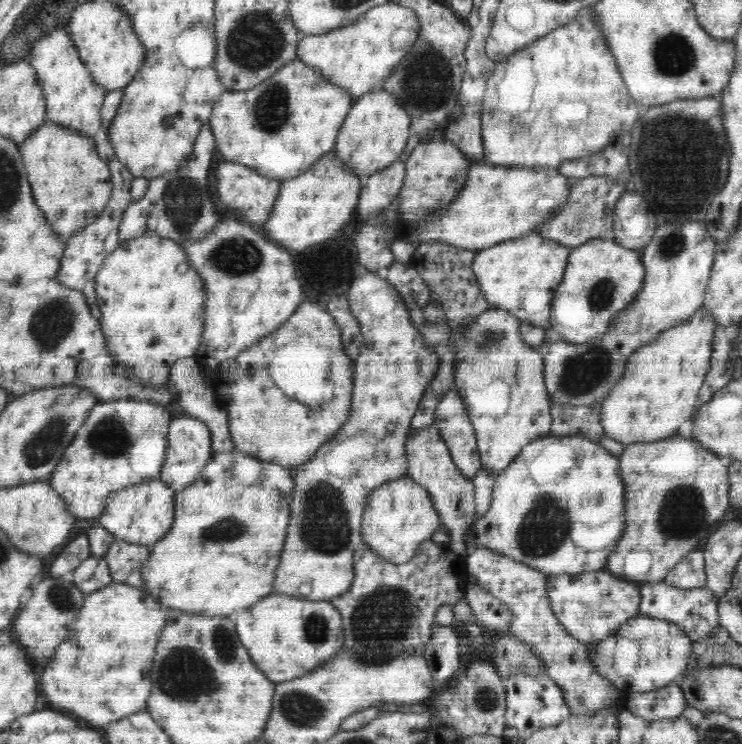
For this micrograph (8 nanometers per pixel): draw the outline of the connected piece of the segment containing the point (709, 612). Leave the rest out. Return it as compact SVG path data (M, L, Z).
M663 581L640 585L640 614L680 625L693 643L698 642L698 639L712 638L720 628L717 608L718 600L705 586L686 590Z

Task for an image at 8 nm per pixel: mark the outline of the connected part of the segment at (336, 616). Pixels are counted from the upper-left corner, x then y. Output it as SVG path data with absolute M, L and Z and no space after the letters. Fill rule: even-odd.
M266 595L254 606L235 611L232 616L241 644L248 649L251 660L275 683L284 683L304 676L326 664L343 648L344 636L340 611L330 600L283 595Z

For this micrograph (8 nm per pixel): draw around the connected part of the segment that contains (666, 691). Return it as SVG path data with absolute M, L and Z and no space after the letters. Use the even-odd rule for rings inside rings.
M675 681L654 692L629 692L626 698L627 709L648 722L680 717L687 706L684 692Z

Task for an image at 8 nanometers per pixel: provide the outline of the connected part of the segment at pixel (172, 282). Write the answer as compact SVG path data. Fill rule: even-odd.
M155 234L128 239L106 257L94 281L100 307L98 322L106 339L108 355L128 365L128 377L142 385L161 387L168 384L174 361L198 352L204 330L205 284L200 273L188 263L188 253L175 240Z

